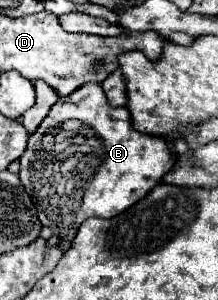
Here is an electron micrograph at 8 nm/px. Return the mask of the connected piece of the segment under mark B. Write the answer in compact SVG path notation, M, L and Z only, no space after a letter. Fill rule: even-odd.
M87 83L73 91L69 97L59 97L59 101L51 107L49 115L37 127L37 131L29 137L27 149L19 161L19 179L27 195L35 203L37 219L43 227L49 227L53 235L59 237L57 247L61 251L67 251L73 245L75 233L85 219L111 219L127 211L133 203L141 201L155 185L163 181L163 177L173 169L177 159L163 137L135 131L127 121L127 109L111 107L105 99L101 85Z

